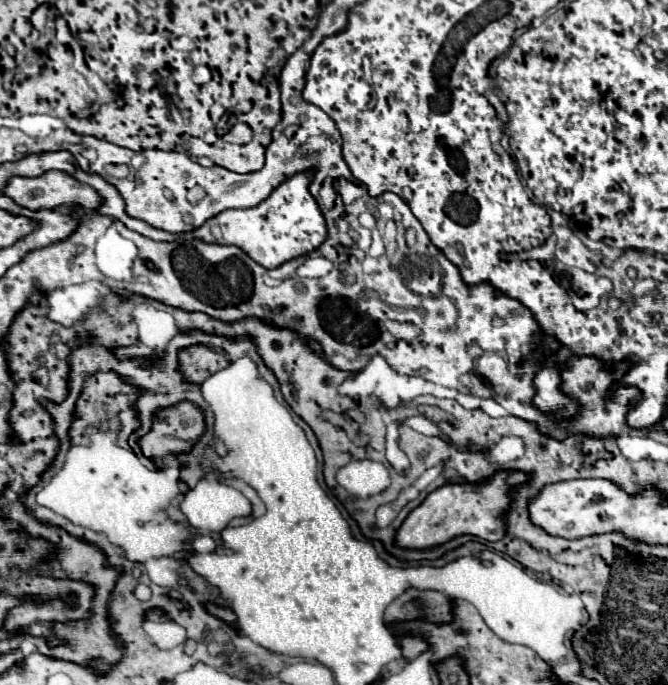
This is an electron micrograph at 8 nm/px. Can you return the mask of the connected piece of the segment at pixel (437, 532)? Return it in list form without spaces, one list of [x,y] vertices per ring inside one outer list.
[[[497,471],[481,485],[443,485],[427,495],[427,499],[413,509],[395,535],[395,545],[403,549],[433,549],[459,535],[473,535],[483,541],[499,541],[505,535],[505,521],[501,515],[511,501],[509,489],[527,479],[521,471]]]

